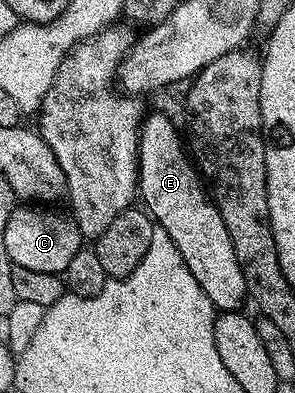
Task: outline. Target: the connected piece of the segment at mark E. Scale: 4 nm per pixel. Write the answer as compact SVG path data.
M162 113L145 114L142 127L138 131L138 192L141 204L144 206L146 213L153 218L153 223L157 228L168 231L168 239L172 239L172 243L176 243L176 251L180 251L180 255L184 259L184 263L188 267L188 271L192 271L192 279L196 279L196 283L200 283L200 291L204 291L204 295L208 295L208 299L214 304L215 310L218 311L238 311L243 308L242 304L247 304L246 284L244 283L244 271L240 267L240 263L236 259L236 251L232 247L232 239L228 235L228 227L224 227L224 219L220 219L220 211L216 206L208 192L207 186L204 184L189 152L184 144L184 137L178 134L178 129L165 117Z

